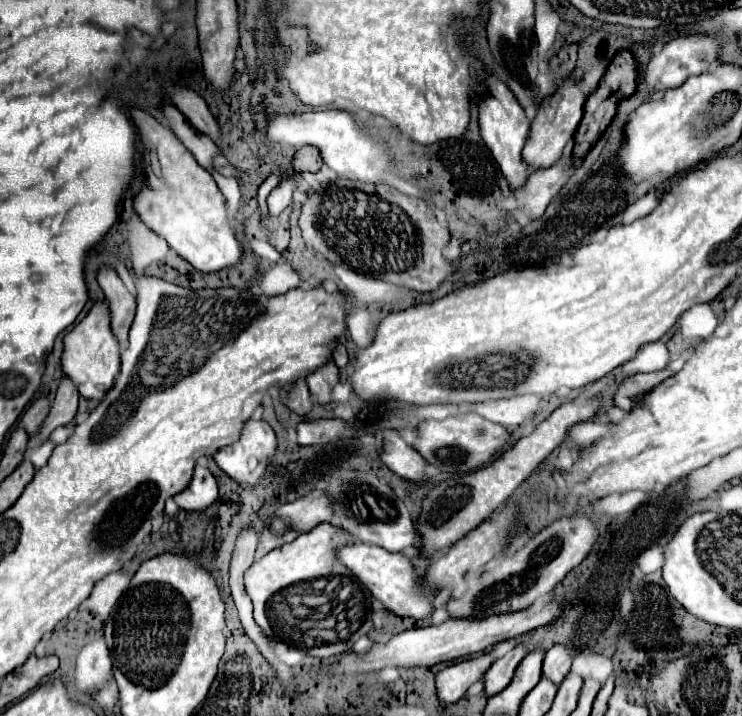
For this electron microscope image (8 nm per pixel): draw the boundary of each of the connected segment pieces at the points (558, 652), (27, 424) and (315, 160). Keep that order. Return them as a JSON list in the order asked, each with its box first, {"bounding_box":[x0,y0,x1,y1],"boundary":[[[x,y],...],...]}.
[{"bounding_box":[542,644,574,686],"boundary":[[[556,644],[554,648],[550,648],[544,656],[544,666],[542,666],[542,674],[552,680],[556,686],[562,684],[562,680],[568,676],[570,672],[570,664],[574,658],[574,650],[570,646],[562,646]]]},{"bounding_box":[20,398,50,434],"boundary":[[[36,398],[36,400],[28,406],[28,410],[24,412],[20,424],[26,428],[28,434],[34,434],[34,432],[40,428],[40,424],[44,422],[44,418],[48,416],[48,410],[50,410],[48,398]]]},{"bounding_box":[292,146,322,172],"boundary":[[[314,146],[300,148],[294,154],[294,160],[292,160],[294,172],[318,172],[320,166],[322,166],[322,158],[320,158],[320,152]]]}]

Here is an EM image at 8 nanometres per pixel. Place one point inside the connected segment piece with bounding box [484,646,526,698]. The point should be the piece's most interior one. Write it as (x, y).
(500, 674)

